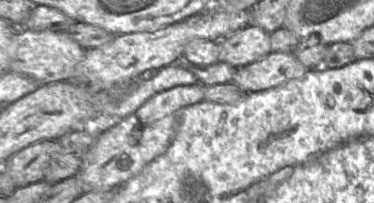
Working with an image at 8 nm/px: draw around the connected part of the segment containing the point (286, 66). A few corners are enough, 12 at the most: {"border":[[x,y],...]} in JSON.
{"border":[[270,52],[236,68],[232,83],[260,92],[302,77],[292,52]]}

